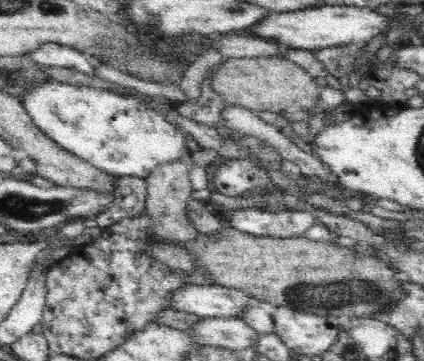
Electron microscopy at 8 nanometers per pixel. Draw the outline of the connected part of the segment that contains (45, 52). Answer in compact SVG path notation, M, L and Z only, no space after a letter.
M44 45L38 49L34 54L29 56L48 68L68 69L72 71L82 72L88 75L94 75L96 72L95 62L90 62L89 57L76 52L74 49L68 47L60 47L60 45Z

